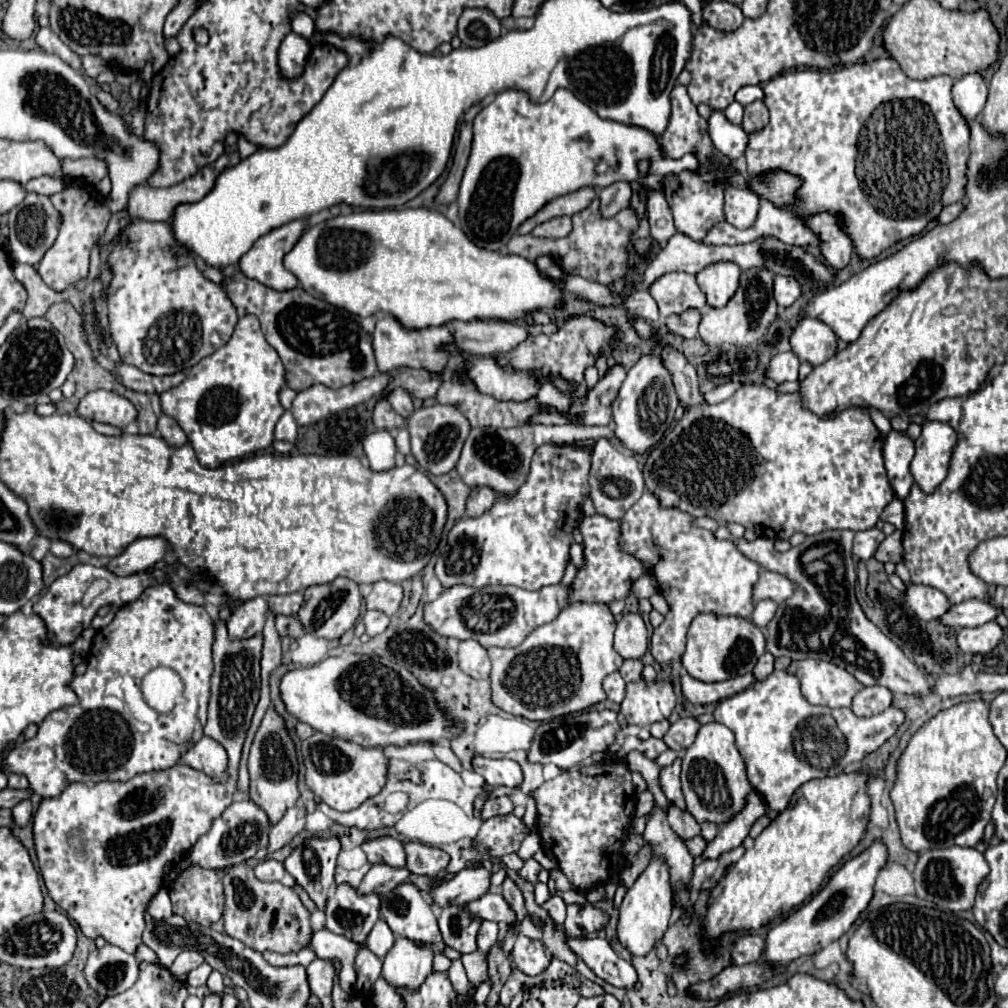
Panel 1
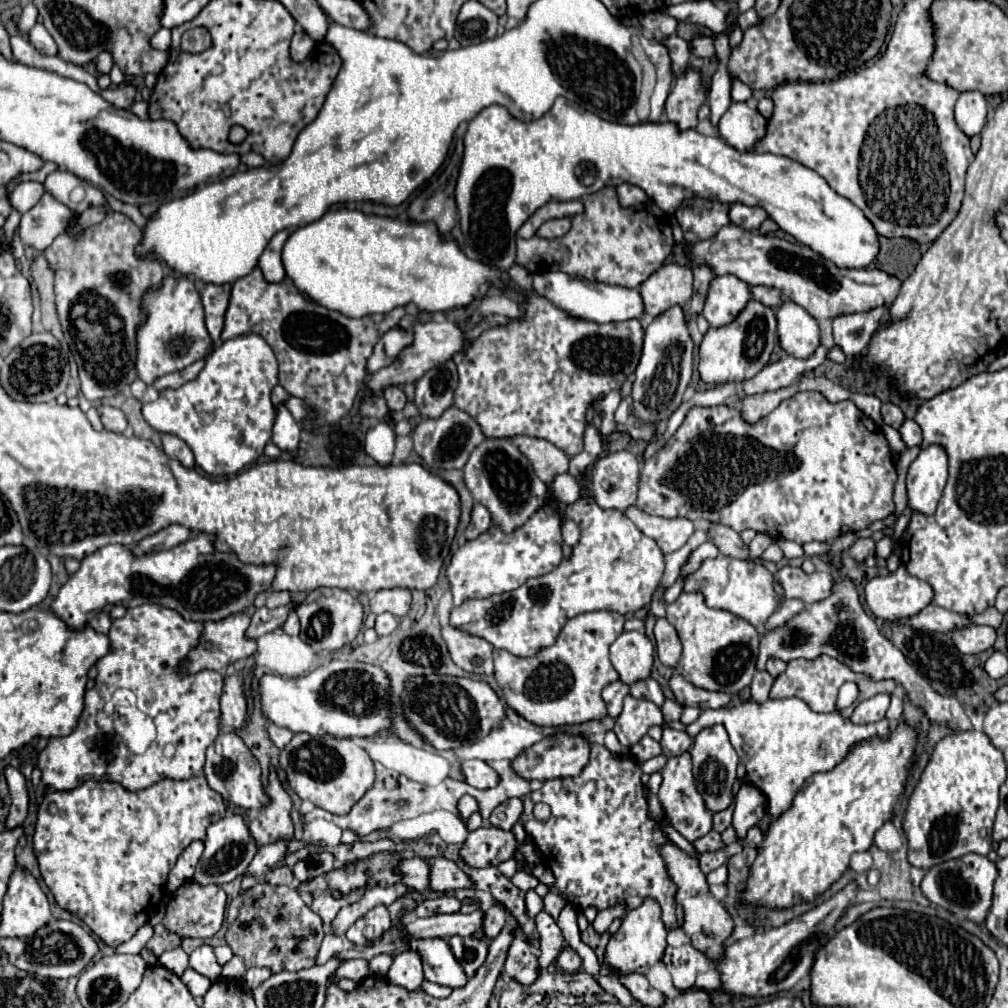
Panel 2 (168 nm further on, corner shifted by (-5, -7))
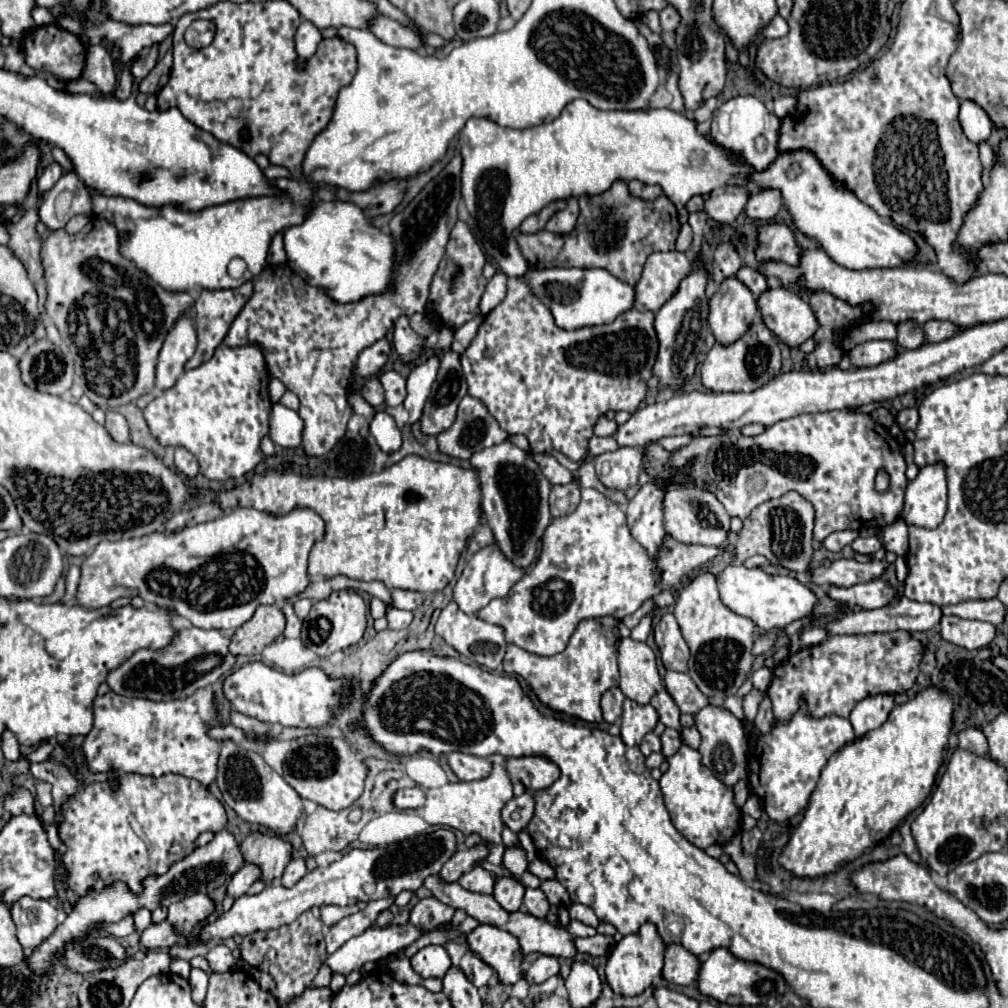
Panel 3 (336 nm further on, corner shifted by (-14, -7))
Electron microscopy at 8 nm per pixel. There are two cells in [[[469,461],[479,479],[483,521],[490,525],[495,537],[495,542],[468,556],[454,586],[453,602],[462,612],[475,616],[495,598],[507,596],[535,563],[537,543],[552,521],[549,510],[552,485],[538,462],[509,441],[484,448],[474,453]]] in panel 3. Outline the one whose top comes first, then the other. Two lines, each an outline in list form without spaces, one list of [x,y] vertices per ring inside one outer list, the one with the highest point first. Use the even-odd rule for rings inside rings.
[[[509,441],[484,448],[474,453],[469,461],[479,479],[483,521],[492,528],[495,541],[506,557],[528,569],[535,563],[537,543],[552,521],[549,510],[550,481],[529,453]]]
[[[495,541],[468,556],[465,568],[454,586],[452,600],[458,604],[462,612],[475,616],[478,610],[486,607],[495,598],[507,596],[511,588],[525,576],[526,571],[527,568],[522,568],[507,558]]]

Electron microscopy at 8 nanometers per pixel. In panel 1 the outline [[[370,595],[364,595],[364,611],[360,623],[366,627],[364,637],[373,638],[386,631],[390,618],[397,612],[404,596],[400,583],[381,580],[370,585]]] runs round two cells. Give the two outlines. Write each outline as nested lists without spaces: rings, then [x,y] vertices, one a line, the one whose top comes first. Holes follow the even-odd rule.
[[[381,580],[370,585],[369,589],[372,589],[372,593],[364,595],[364,609],[377,610],[391,618],[403,600],[404,586]]]
[[[364,609],[360,623],[366,627],[364,637],[373,638],[386,631],[390,618],[380,611]]]

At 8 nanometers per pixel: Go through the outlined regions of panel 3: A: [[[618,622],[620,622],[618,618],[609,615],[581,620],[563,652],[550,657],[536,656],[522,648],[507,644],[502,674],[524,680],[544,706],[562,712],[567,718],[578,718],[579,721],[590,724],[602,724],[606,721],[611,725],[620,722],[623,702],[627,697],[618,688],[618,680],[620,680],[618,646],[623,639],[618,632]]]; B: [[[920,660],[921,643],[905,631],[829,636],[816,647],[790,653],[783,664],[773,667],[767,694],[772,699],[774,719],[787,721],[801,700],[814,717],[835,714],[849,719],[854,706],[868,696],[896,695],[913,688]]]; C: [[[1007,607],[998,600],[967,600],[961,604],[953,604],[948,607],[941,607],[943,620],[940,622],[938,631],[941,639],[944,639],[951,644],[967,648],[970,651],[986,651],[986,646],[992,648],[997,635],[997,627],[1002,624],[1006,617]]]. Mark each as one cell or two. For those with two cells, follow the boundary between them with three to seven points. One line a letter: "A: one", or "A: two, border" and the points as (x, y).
A: two, border (617, 686), (610, 687), (600, 698), (601, 714), (605, 720)
B: one
C: two, border (943, 615), (957, 615), (964, 618), (989, 621), (996, 627)

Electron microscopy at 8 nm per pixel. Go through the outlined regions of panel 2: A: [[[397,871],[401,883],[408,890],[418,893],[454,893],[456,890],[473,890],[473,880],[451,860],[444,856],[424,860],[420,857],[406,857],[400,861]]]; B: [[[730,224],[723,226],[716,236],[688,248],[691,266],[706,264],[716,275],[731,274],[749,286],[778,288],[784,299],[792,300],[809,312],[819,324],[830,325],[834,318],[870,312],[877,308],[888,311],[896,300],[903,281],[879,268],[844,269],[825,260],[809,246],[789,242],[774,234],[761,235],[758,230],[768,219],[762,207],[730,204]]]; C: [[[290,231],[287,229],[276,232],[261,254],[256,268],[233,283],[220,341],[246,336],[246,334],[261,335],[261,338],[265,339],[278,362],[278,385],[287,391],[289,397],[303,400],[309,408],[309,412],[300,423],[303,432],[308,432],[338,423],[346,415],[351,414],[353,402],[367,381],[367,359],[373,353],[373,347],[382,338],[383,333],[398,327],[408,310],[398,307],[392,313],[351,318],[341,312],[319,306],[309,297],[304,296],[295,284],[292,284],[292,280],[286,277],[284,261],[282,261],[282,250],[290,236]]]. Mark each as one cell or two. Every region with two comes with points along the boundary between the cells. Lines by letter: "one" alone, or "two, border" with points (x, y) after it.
A: two, border (426, 860), (430, 870), (429, 884), (433, 891)
B: two, border (730, 223), (736, 223), (741, 227), (756, 232)
C: two, border (256, 266), (268, 281), (277, 282), (285, 276)

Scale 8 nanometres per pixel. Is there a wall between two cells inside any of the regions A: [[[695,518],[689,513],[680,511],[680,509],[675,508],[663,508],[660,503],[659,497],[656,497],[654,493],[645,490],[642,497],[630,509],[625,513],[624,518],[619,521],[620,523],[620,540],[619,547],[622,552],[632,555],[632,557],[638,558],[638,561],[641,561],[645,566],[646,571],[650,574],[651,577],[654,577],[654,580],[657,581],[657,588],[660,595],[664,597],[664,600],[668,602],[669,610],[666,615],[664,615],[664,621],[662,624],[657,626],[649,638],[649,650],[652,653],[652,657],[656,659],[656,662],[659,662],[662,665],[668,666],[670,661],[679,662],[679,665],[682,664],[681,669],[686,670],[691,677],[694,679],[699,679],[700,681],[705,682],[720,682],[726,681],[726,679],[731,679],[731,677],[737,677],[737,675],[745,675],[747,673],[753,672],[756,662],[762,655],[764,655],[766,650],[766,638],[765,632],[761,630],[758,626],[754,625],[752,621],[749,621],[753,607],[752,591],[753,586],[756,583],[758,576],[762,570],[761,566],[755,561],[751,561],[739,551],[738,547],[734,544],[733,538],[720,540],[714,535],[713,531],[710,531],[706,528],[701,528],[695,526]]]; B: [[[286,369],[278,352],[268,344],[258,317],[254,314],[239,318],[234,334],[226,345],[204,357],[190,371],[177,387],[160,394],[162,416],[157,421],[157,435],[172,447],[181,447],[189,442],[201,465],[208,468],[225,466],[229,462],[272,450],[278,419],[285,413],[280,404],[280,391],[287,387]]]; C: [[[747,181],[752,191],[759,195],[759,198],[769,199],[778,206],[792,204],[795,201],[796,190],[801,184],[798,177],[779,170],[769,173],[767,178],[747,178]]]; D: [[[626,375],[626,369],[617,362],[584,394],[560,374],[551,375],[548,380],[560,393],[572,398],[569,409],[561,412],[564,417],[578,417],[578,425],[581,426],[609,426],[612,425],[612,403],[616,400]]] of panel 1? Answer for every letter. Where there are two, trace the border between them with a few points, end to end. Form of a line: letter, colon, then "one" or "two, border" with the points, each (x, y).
A: two, border (748, 619), (737, 615), (699, 613), (687, 629), (685, 649), (679, 661)
B: two, border (163, 414), (170, 416), (177, 423), (185, 434), (187, 441)
C: one
D: one

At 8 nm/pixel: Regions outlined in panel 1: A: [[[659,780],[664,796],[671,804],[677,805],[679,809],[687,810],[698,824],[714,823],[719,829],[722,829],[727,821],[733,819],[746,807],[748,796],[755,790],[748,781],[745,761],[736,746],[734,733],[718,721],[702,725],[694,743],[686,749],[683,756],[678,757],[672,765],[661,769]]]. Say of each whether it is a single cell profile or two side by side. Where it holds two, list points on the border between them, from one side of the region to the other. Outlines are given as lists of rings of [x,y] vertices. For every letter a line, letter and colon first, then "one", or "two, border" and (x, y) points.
A: two, border (680, 757), (680, 787), (684, 797), (685, 809)

